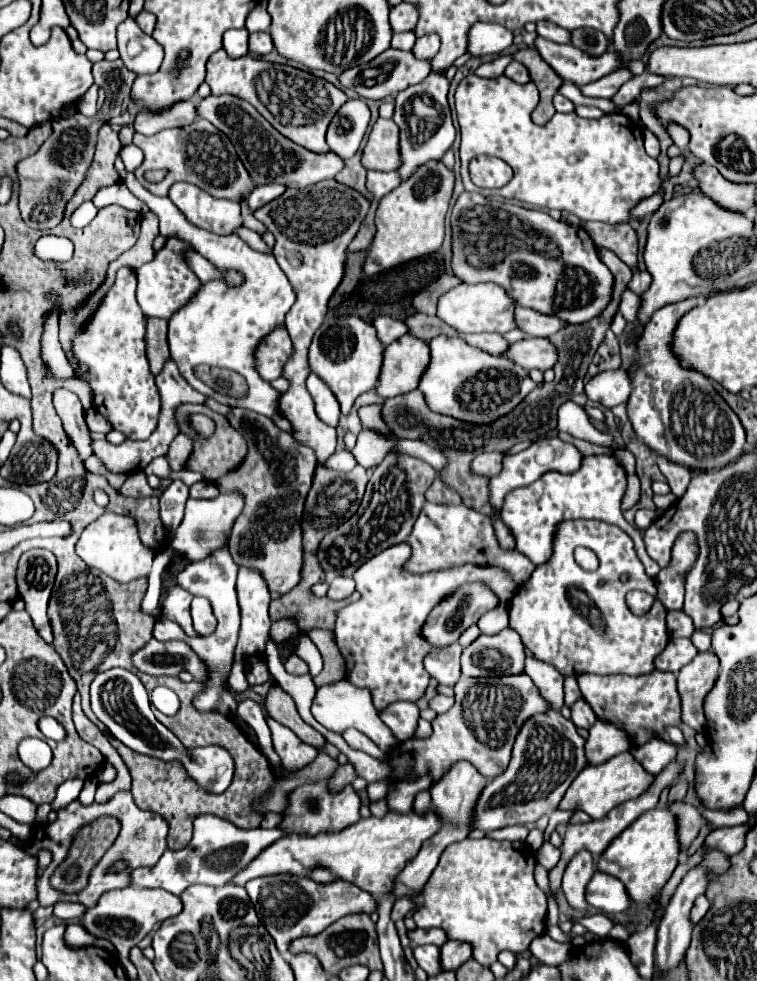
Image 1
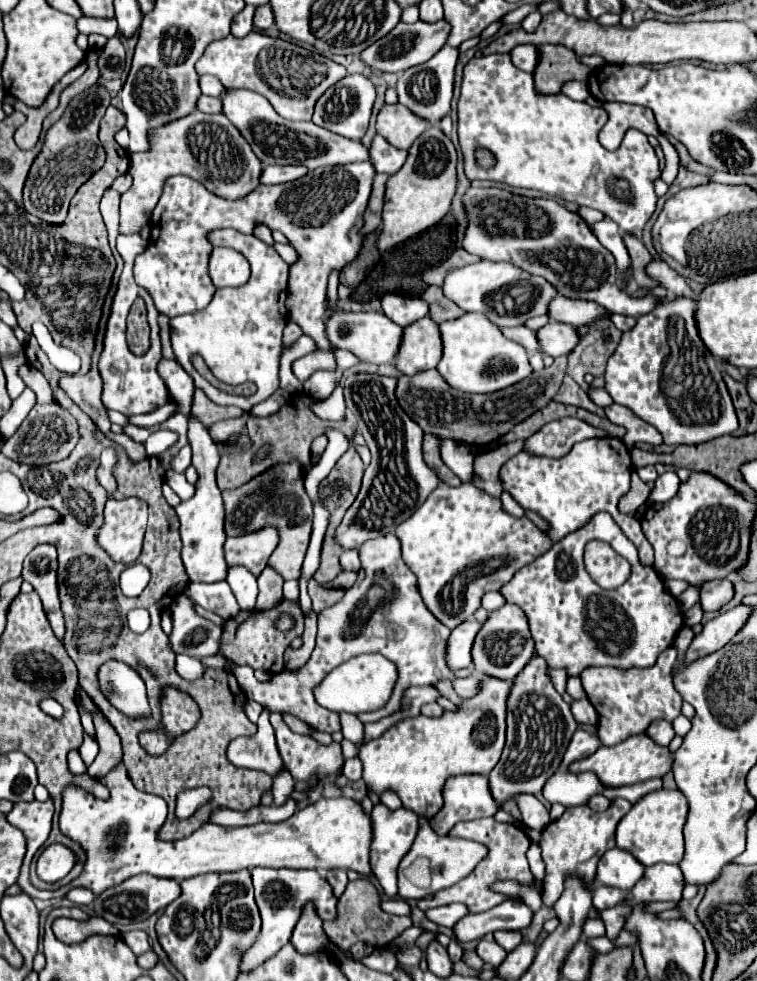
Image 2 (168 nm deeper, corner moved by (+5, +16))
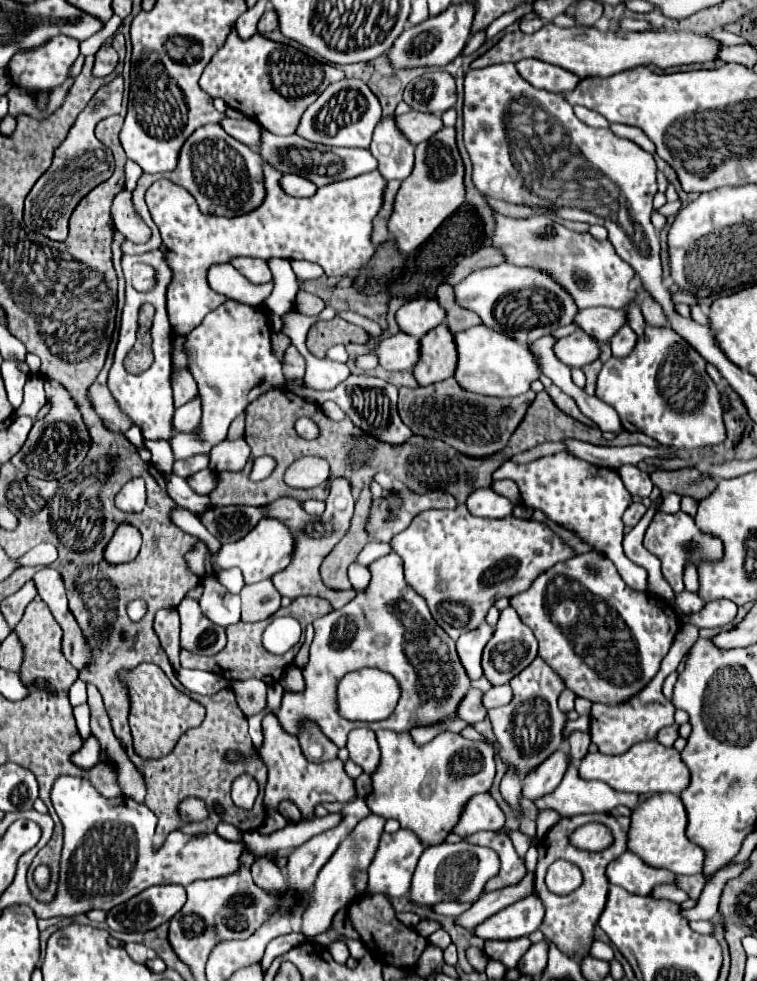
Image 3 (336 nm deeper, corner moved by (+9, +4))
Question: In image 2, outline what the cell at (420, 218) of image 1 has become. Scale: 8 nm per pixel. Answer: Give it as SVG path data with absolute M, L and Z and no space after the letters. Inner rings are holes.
M432 126L418 136L408 150L406 164L400 168L400 172L390 176L386 184L382 234L378 240L378 248L382 252L408 240L410 236L424 232L446 216L456 194L456 162L456 148L450 136L446 136L438 126Z

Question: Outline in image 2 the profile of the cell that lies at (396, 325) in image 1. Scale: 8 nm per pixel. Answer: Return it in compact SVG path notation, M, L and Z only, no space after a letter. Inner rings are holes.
M386 294L382 298L382 308L384 308L384 314L390 320L394 320L398 326L410 326L412 322L424 318L430 312L426 300L398 296L398 294Z

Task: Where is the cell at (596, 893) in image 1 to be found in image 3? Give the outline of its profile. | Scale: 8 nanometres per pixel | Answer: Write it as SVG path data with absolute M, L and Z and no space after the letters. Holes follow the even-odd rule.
M624 852L614 862L610 862L606 866L606 878L610 884L622 886L630 894L638 894L638 896L648 896L656 884L664 884L664 882L674 884L672 872L642 864L642 860L632 852Z

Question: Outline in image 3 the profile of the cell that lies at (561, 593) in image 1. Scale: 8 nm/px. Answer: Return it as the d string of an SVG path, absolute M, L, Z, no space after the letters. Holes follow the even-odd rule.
M596 550L578 554L556 564L550 572L542 572L526 592L510 598L510 606L516 608L520 620L534 632L540 644L538 656L562 676L566 688L576 696L606 704L628 700L656 676L680 628L678 614L674 614L670 604L648 592L630 590L622 576L618 576L614 562ZM586 564L594 564L598 574L590 574ZM596 606L598 642L582 642L590 628L584 612L590 610L594 620Z

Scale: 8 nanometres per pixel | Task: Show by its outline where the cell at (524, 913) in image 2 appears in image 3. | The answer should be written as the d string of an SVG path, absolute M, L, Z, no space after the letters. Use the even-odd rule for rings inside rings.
M532 894L526 900L520 900L518 904L512 904L510 908L504 908L502 912L490 916L490 920L478 924L478 928L474 928L474 936L482 940L522 938L538 930L542 918L544 918L544 906L540 898ZM500 936L514 936L514 938L500 938Z

